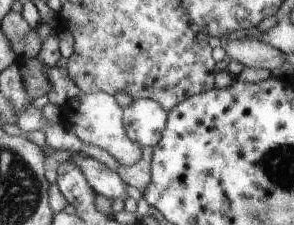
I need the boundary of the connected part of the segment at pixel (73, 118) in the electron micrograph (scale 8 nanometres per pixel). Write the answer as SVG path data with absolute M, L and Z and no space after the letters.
M102 91L80 92L77 97L67 100L60 110L63 126L79 138L79 141L86 145L96 145L108 152L120 165L132 166L143 158L143 148L127 137L123 121L124 109L115 101L114 96Z

